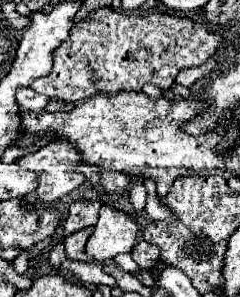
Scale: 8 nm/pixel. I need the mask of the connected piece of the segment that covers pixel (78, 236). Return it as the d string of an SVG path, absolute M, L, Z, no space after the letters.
M93 227L81 229L81 231L71 233L71 235L65 237L63 245L65 245L67 259L71 259L71 261L89 261L89 257L85 255L85 241L91 235L91 231L93 231Z

